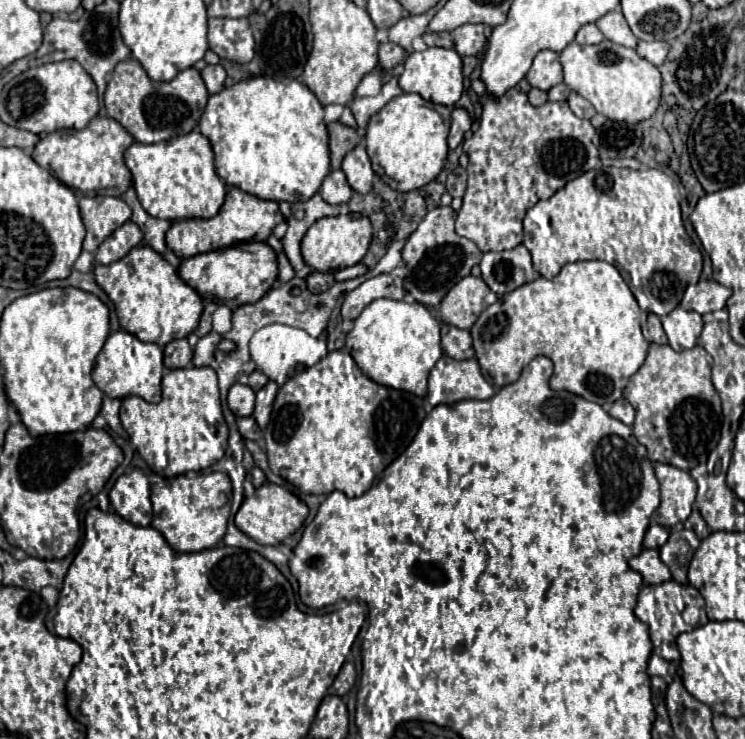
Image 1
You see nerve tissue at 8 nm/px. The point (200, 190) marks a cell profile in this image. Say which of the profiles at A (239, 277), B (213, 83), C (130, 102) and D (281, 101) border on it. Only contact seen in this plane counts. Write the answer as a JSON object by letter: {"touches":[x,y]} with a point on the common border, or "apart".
{"A":"apart","B":"apart","C":{"touches":[164,140]},"D":{"touches":[213,155]}}

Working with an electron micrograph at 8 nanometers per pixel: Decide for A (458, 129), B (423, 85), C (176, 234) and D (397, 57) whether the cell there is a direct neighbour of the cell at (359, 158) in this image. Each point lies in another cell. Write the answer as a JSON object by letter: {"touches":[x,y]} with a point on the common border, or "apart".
{"A":"apart","B":"apart","C":"apart","D":"apart"}

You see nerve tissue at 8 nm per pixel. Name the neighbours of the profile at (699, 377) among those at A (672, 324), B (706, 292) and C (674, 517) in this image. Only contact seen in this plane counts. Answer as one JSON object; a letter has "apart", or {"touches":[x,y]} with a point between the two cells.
{"A":{"touches":[680,350]},"B":"apart","C":{"touches":[672,465]}}

